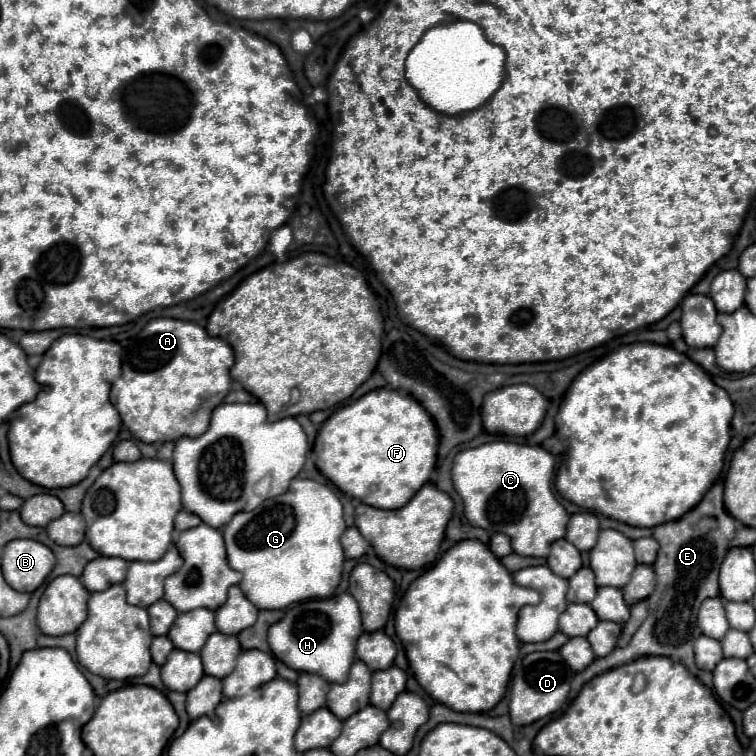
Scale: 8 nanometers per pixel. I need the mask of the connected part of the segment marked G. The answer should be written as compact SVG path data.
M295 477L287 493L267 499L251 513L237 513L221 531L229 565L243 573L239 587L245 597L257 609L285 609L297 601L333 595L345 561L341 547L345 529L337 495L327 485Z

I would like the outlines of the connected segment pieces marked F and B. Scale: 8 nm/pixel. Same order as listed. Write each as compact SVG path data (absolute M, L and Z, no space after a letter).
M375 389L335 411L315 439L317 469L343 493L377 509L403 507L431 477L437 461L437 429L411 395Z
M15 539L5 545L1 563L3 577L15 591L33 593L51 573L55 555L39 541Z

